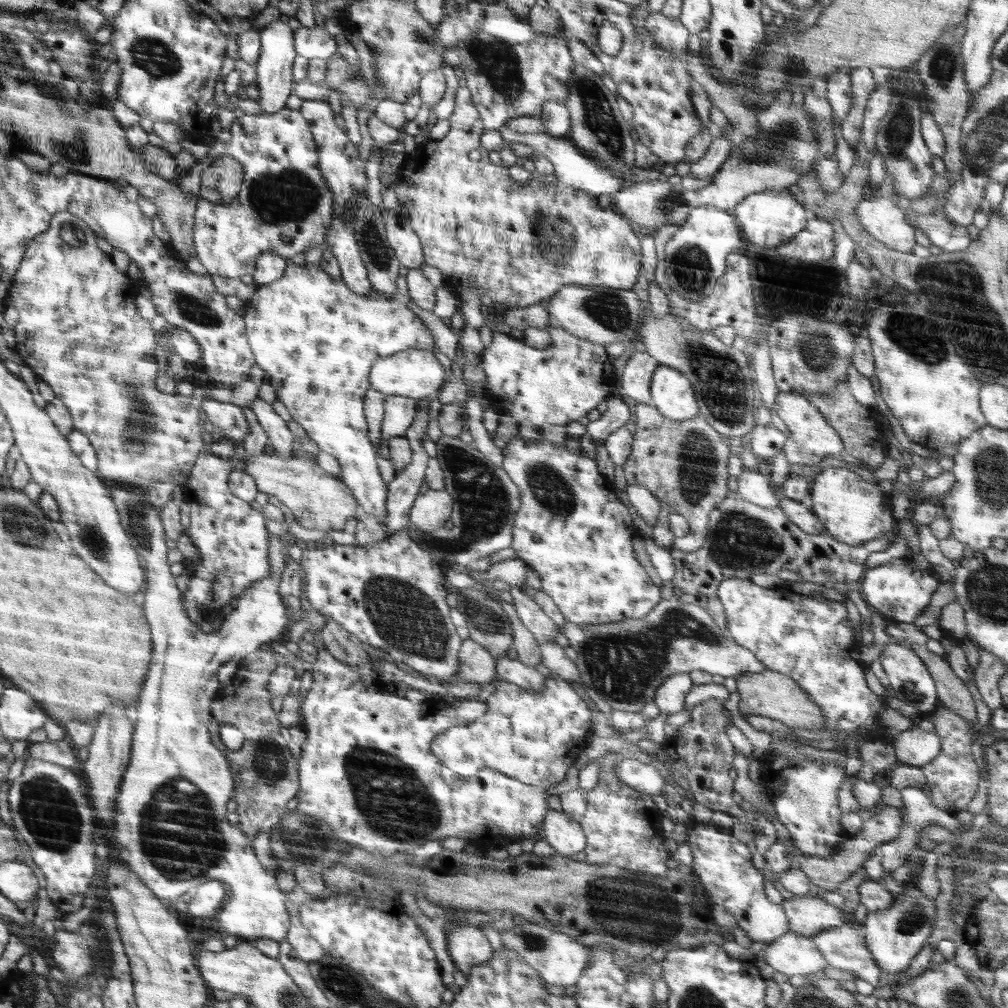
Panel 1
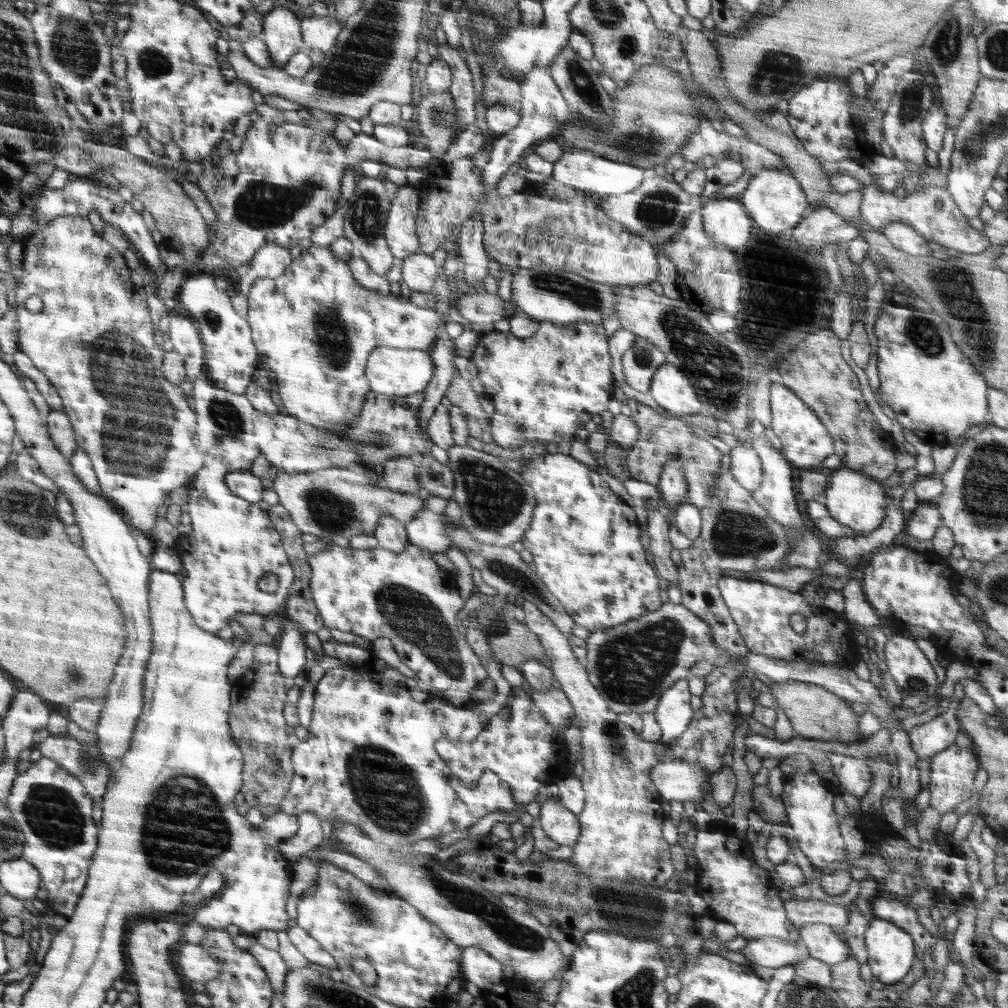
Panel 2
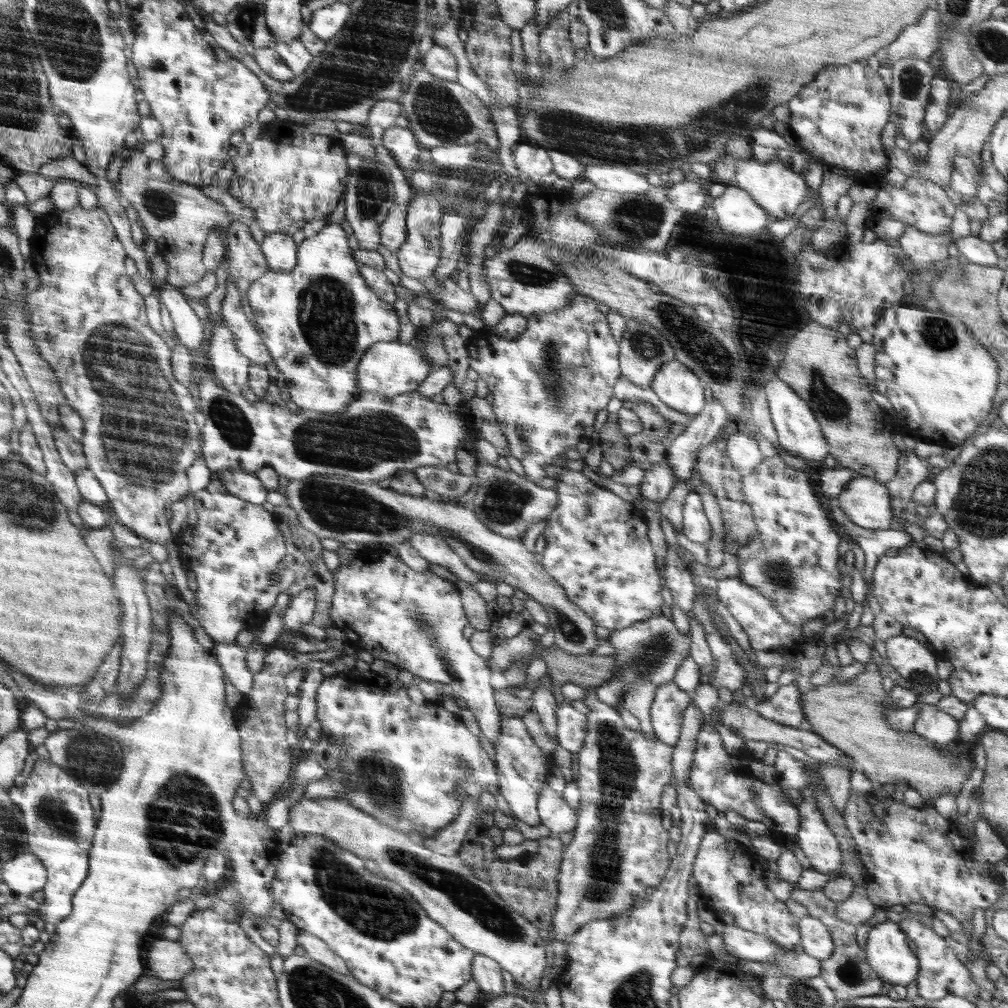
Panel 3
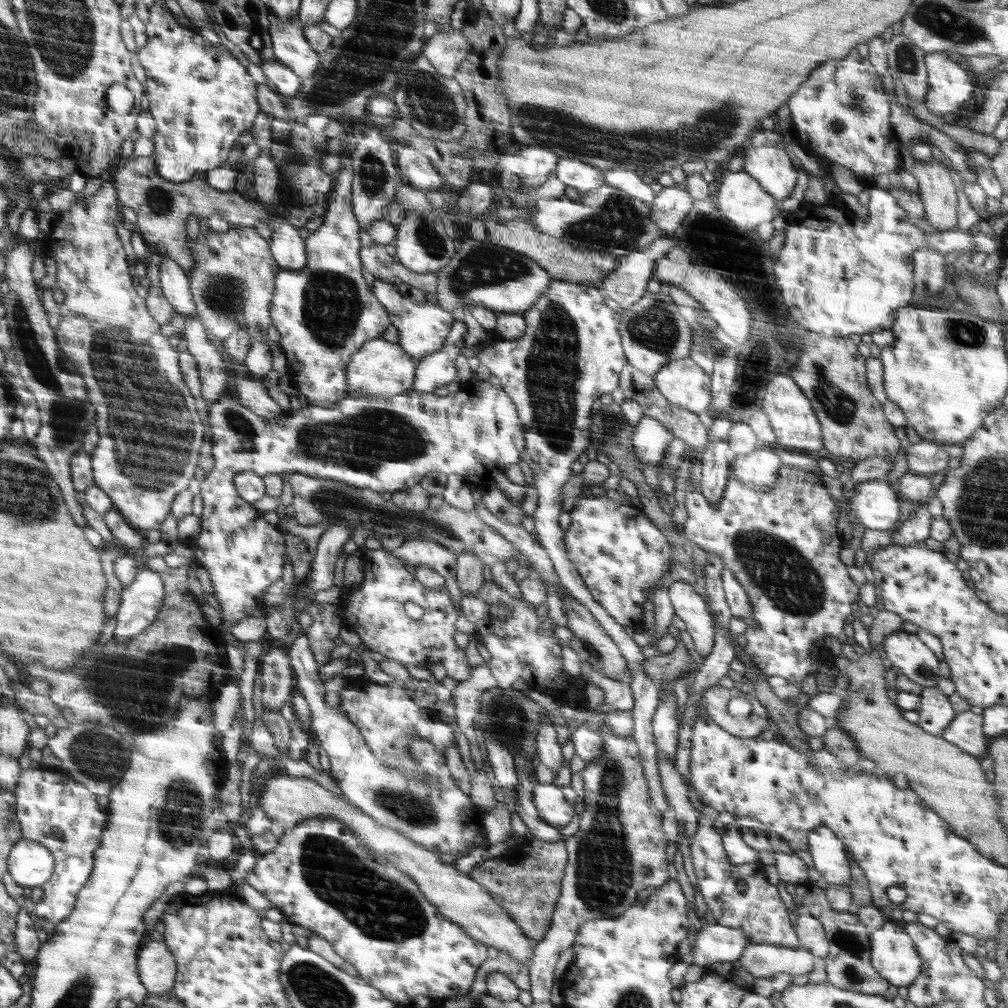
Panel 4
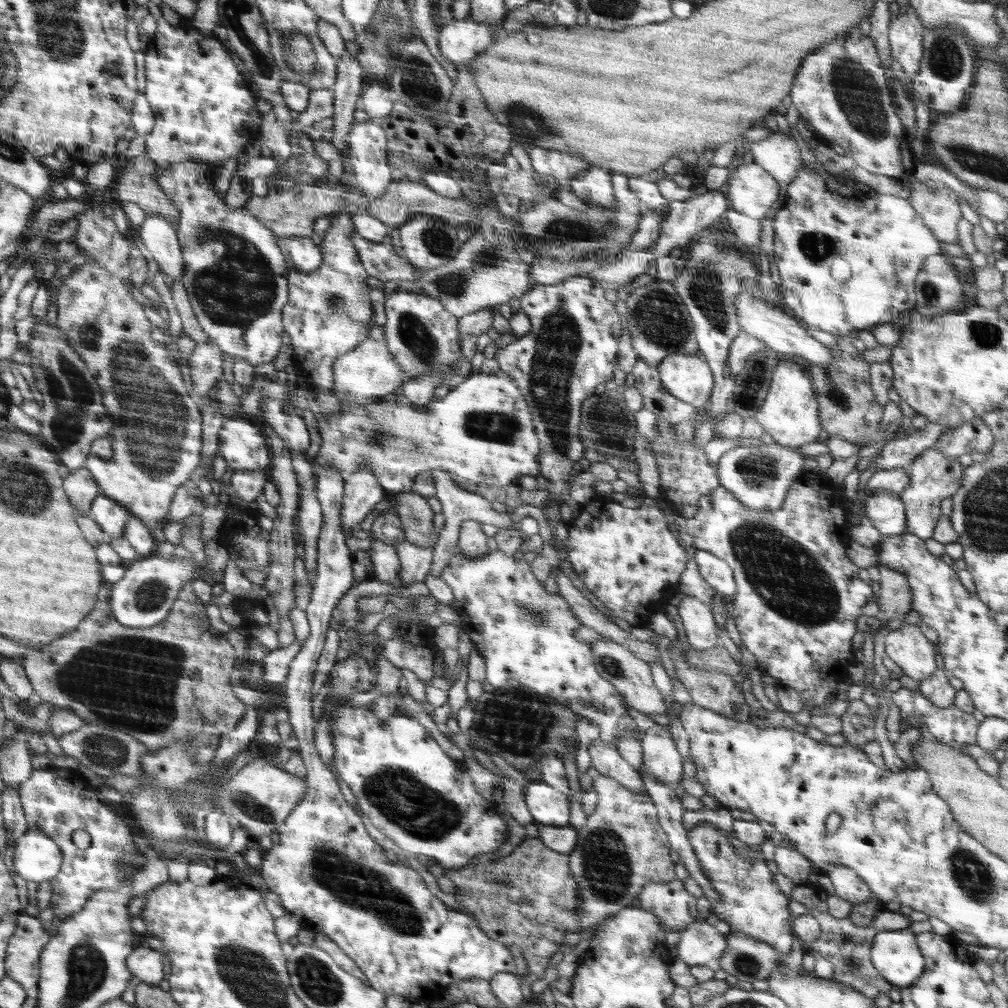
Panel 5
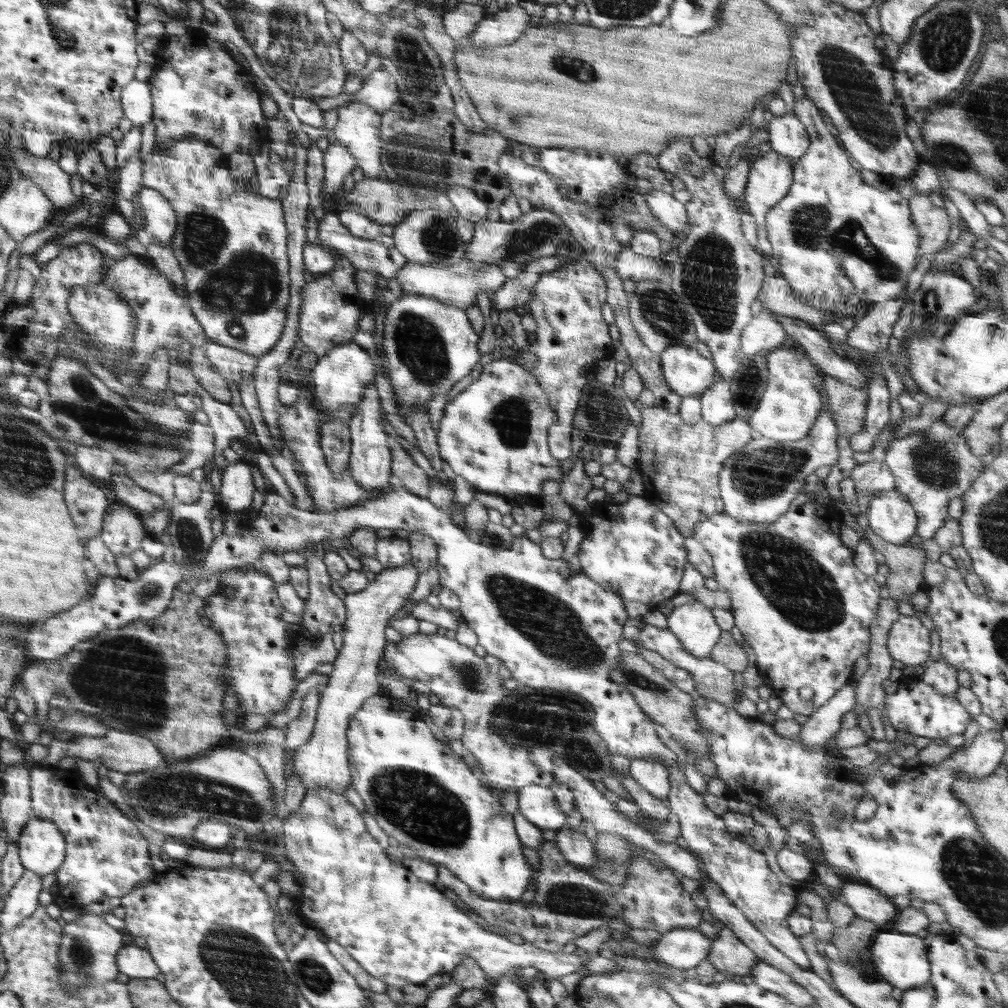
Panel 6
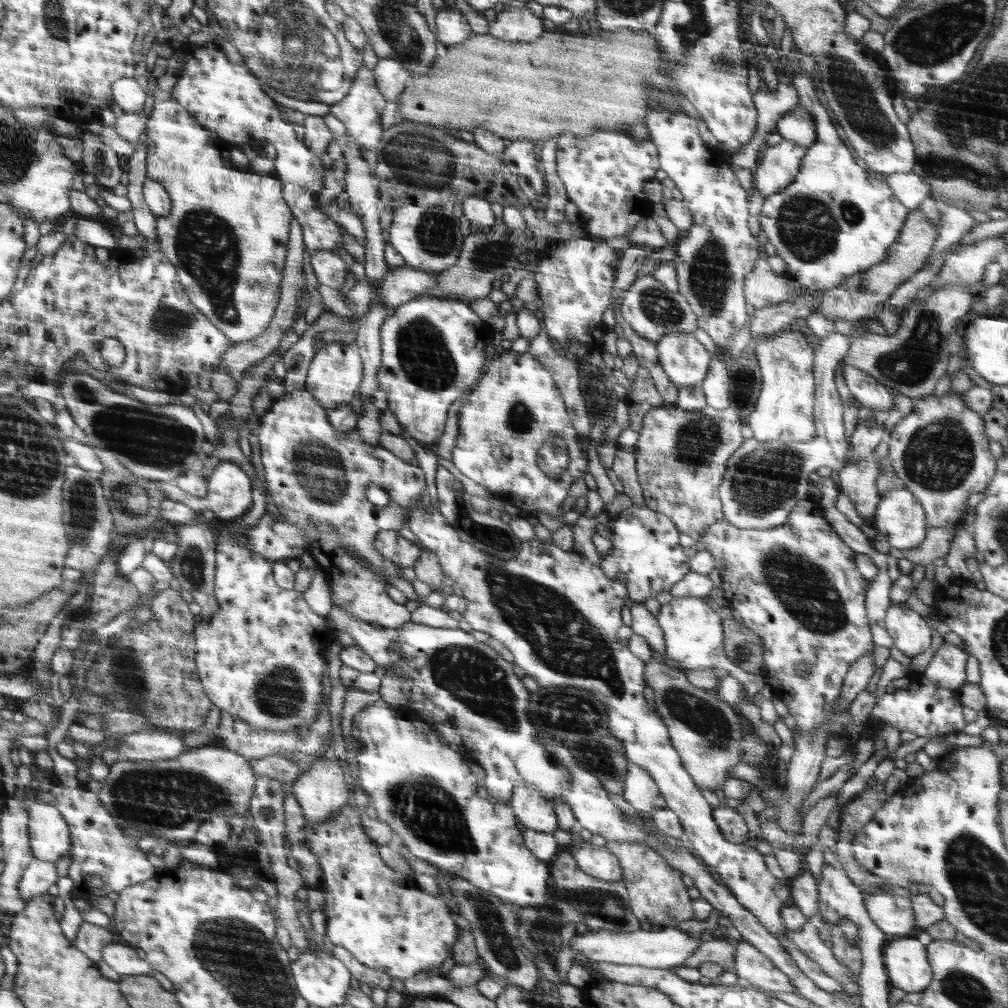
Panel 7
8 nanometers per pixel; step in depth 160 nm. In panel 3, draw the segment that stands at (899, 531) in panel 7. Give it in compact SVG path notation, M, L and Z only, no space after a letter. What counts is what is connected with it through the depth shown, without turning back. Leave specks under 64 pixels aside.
M856 474L838 496L840 510L862 528L889 532L893 508L888 489L886 483Z

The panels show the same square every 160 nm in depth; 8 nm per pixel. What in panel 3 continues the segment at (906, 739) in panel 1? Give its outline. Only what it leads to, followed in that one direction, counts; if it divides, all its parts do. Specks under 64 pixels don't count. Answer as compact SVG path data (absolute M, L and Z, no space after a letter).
M922 703L918 718L913 723L913 732L931 744L948 744L959 736L959 720L932 704Z

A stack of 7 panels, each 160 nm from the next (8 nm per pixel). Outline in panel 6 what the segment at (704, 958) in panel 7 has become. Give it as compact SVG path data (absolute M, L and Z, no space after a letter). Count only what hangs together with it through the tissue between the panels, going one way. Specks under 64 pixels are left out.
M725 927L719 930L718 939L714 939L709 945L706 960L717 968L717 972L726 974L728 978L738 979L750 975L759 958L733 930Z

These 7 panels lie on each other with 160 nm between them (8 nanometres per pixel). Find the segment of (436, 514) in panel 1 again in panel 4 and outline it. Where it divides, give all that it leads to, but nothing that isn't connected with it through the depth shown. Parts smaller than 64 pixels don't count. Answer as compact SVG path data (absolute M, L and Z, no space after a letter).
M412 536L406 538L392 553L402 562L408 562L410 566L416 568L422 564L438 572L445 579L445 587L452 596L452 602L460 602L461 606L462 593L456 583L457 555L454 552L431 538Z

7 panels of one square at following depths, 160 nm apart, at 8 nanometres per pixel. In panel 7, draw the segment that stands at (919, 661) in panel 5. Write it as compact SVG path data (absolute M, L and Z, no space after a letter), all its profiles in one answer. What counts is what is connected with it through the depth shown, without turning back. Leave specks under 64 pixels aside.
M906 602L892 605L886 611L885 628L893 640L893 645L906 656L913 657L929 652L932 642L931 626Z

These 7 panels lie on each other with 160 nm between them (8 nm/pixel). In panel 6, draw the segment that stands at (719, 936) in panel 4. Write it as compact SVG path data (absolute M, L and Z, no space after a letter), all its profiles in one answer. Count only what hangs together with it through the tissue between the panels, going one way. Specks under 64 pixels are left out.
M678 927L662 934L648 948L652 959L658 957L676 969L692 969L707 958L712 941L698 927Z

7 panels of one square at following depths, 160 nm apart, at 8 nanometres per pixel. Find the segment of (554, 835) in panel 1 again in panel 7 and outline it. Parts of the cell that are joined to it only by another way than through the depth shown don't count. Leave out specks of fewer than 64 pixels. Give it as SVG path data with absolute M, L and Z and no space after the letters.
M525 784L518 786L507 803L521 828L552 834L559 828L553 801L542 791Z

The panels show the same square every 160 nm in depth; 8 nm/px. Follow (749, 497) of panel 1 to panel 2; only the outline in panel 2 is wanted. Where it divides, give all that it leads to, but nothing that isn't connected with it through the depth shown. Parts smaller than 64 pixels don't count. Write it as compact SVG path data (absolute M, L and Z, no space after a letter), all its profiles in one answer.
M741 443L739 447L732 448L729 454L731 458L731 473L736 482L754 492L762 482L762 456L750 444Z

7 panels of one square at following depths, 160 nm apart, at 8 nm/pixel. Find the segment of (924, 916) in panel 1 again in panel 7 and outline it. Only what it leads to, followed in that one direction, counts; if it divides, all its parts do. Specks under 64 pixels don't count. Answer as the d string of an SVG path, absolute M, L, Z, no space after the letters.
M915 936L889 939L883 948L883 961L891 987L909 994L922 992L932 982L927 948Z

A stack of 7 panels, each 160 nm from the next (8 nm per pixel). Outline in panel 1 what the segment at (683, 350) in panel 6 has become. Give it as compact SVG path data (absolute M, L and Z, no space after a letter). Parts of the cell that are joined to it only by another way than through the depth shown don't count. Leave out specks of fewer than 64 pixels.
M659 365L654 371L651 404L670 420L688 420L700 415L691 380L666 365Z

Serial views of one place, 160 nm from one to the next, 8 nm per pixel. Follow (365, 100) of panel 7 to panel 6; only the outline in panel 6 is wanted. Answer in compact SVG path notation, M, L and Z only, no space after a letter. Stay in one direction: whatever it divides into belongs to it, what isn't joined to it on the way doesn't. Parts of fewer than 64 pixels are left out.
M356 100L346 106L338 108L338 123L334 128L336 142L342 144L348 153L356 159L356 164L362 168L366 178L378 179L381 172L380 144L381 144L381 114L370 106Z

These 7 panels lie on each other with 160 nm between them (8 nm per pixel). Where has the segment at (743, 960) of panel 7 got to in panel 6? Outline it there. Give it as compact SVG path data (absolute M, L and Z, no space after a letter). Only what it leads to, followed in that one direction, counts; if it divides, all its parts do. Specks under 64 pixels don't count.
M757 960L750 976L753 982L764 990L779 994L796 1006L815 1005L815 998L806 988L798 984L789 974L778 970L768 962Z

